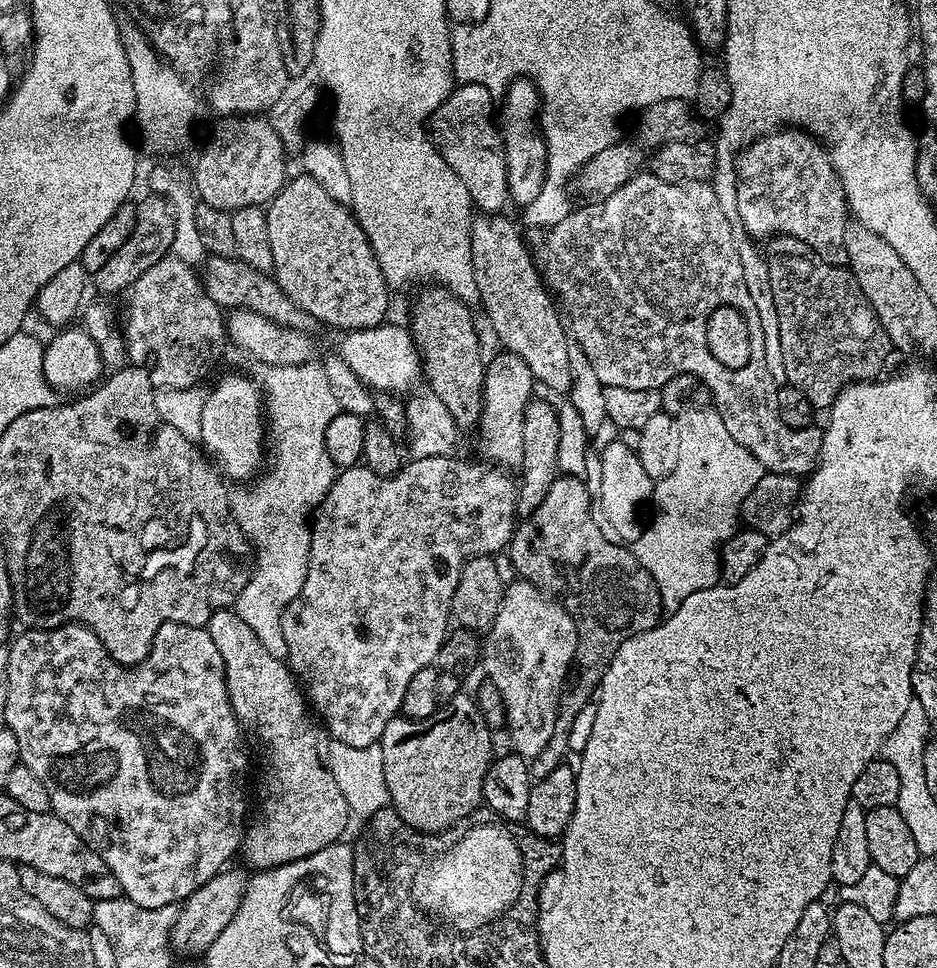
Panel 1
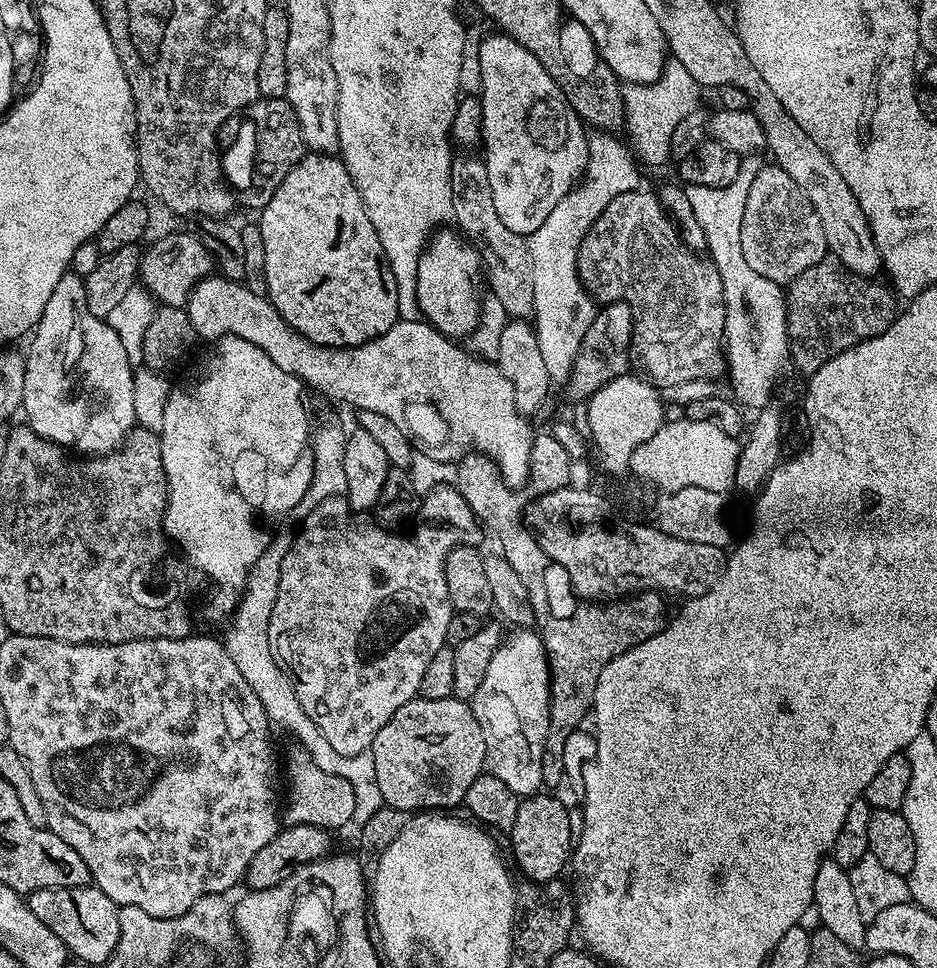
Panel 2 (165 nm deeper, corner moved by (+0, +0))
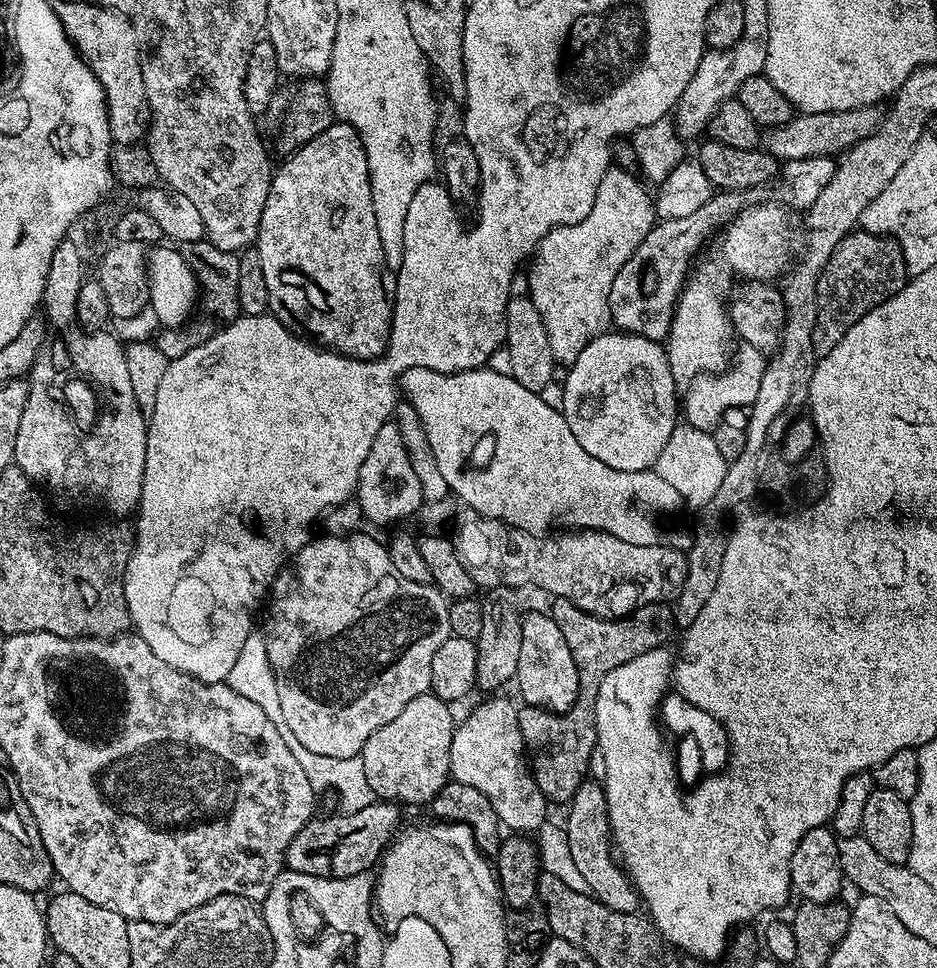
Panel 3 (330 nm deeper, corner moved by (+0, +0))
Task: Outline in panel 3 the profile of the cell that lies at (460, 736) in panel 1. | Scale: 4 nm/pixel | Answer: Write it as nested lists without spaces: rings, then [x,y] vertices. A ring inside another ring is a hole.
[[[425,694],[414,698],[394,718],[394,722],[386,722],[382,730],[374,730],[370,738],[366,738],[366,746],[359,754],[358,768],[362,773],[362,780],[368,783],[368,788],[373,792],[373,797],[384,802],[399,802],[404,804],[427,805],[442,790],[442,786],[450,779],[450,744],[454,731],[454,719],[447,703],[439,700],[437,696]]]

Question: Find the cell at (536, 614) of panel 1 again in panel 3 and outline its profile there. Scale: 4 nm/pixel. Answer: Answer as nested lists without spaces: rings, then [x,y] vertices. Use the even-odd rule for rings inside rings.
[[[488,698],[485,704],[480,704],[464,721],[457,723],[455,725],[452,742],[450,744],[450,776],[451,779],[457,780],[458,782],[466,782],[466,786],[474,786],[482,794],[486,794],[486,798],[490,798],[490,806],[494,806],[494,810],[498,814],[501,825],[505,829],[511,830],[516,834],[532,834],[543,826],[544,822],[549,819],[550,814],[548,814],[548,808],[550,809],[549,800],[544,797],[542,790],[538,790],[535,778],[532,777],[530,771],[530,761],[526,755],[526,749],[524,746],[524,739],[522,738],[522,730],[520,729],[520,723],[518,722],[518,708],[517,705],[512,705],[508,700],[492,700],[496,698]]]

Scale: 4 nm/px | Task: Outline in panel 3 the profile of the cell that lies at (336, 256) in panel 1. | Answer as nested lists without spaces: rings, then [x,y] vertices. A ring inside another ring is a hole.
[[[333,122],[329,128],[322,130],[322,134],[318,134],[318,138],[310,138],[306,146],[296,149],[285,160],[288,161],[281,168],[279,165],[272,173],[270,194],[266,198],[266,210],[262,210],[262,222],[254,245],[256,253],[262,258],[262,274],[266,277],[268,312],[297,336],[303,336],[333,352],[341,352],[355,360],[374,360],[383,356],[388,349],[388,339],[392,333],[396,277],[382,254],[382,238],[378,238],[378,221],[374,219],[374,198],[370,190],[366,150],[362,146],[362,138],[358,138],[354,126]]]

